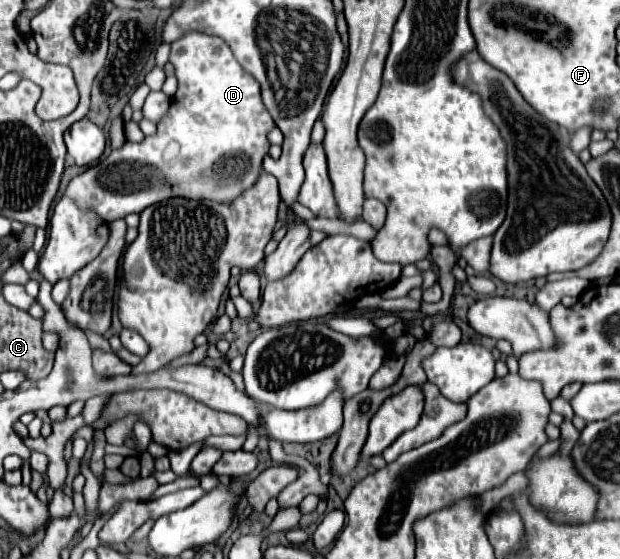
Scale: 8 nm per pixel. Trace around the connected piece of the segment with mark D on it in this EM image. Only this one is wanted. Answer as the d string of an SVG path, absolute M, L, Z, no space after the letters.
M188 32L172 42L170 62L176 70L178 90L172 96L166 116L158 122L158 132L154 136L146 136L138 144L126 142L124 148L112 150L108 158L72 178L66 188L66 196L70 196L80 208L90 208L108 222L132 212L140 214L144 208L172 196L230 204L236 196L240 196L240 192L248 190L262 172L262 158L270 148L268 132L274 128L274 120L264 108L260 84L236 62L230 46L218 36Z

